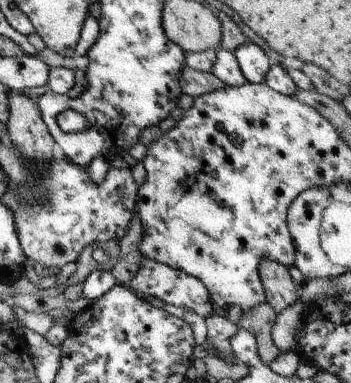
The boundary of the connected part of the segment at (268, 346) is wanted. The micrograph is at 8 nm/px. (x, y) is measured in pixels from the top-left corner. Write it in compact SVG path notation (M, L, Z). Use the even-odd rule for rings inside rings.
M263 300L243 311L236 324L254 336L257 354L267 366L280 353L270 335L275 317L276 312Z

